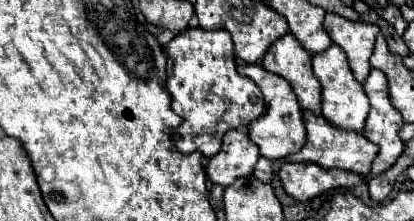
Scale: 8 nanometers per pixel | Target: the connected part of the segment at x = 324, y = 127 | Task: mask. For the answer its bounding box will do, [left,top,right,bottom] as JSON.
[286,111,378,177]

